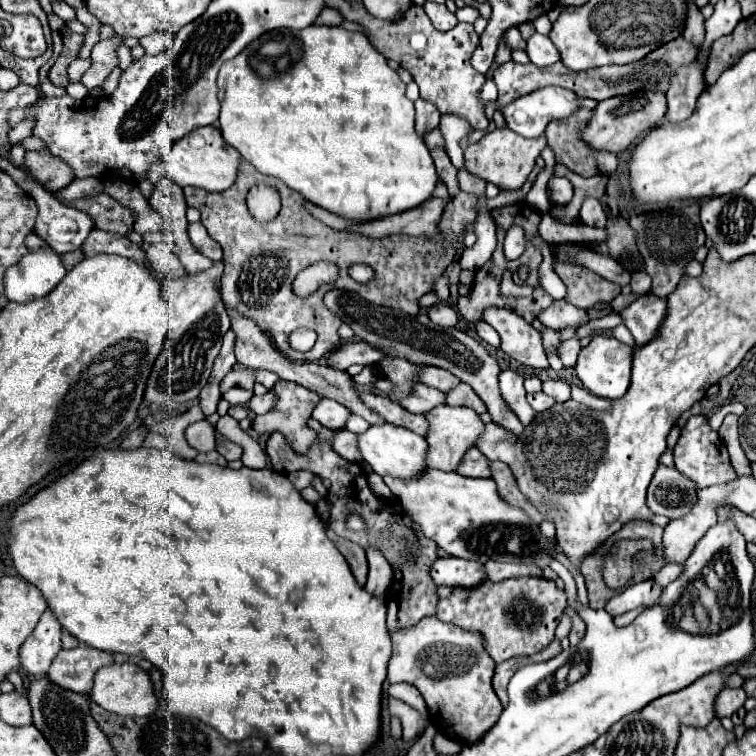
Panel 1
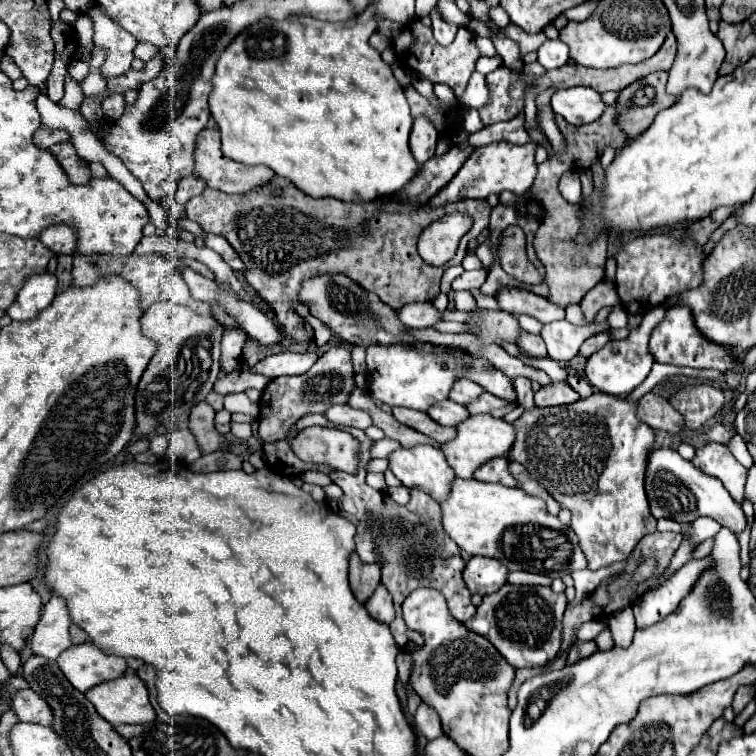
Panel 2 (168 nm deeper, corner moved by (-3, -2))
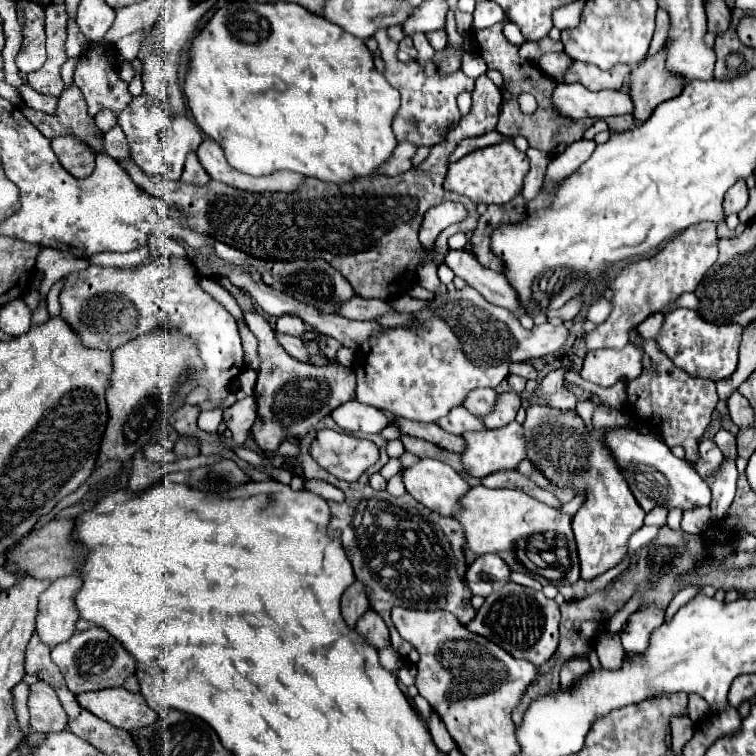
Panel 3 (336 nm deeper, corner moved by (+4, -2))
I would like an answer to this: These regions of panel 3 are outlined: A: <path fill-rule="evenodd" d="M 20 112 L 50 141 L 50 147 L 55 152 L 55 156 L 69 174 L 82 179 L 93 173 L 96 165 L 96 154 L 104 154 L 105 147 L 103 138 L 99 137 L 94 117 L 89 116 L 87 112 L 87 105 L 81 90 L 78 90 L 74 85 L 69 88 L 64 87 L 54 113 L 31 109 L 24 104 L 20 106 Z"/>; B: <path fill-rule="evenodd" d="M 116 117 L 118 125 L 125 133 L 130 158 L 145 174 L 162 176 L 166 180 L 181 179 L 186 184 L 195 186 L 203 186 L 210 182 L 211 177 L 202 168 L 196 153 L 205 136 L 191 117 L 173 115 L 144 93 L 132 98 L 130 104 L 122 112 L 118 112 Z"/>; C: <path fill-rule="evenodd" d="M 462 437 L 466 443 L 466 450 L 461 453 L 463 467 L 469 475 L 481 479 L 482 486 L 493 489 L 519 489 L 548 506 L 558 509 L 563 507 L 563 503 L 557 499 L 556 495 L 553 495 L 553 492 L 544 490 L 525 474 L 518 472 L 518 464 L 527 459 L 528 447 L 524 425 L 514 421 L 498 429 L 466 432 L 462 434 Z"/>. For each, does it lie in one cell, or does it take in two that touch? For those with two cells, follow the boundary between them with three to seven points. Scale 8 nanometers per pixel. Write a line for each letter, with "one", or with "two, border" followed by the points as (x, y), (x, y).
A: two, border (50, 141), (57, 136), (71, 134), (80, 139), (95, 154)
B: two, border (195, 151), (192, 150), (185, 157), (180, 178)
C: two, border (517, 470), (504, 469), (485, 475), (481, 479)

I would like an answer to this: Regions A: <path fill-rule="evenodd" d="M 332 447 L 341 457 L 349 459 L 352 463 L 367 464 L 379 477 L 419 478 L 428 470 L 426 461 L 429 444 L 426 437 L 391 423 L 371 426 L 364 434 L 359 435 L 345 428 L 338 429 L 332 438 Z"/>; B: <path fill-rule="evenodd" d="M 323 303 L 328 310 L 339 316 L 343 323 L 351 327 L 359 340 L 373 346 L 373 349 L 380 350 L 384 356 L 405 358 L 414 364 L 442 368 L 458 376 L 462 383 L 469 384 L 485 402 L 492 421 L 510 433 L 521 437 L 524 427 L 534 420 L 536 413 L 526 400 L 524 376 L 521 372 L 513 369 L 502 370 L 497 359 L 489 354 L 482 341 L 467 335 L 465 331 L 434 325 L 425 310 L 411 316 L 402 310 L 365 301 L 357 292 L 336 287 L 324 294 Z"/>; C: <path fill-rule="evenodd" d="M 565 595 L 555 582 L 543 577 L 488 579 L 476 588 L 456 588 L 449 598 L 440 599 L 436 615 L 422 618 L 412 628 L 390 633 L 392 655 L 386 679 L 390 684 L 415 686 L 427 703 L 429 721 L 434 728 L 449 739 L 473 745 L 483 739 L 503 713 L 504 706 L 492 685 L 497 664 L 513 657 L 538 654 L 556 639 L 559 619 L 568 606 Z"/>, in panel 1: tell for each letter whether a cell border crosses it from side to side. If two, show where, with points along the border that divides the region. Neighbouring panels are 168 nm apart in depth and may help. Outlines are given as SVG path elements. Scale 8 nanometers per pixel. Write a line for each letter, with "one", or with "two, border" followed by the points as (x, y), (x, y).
A: two, border (358, 435), (357, 445), (363, 462)
B: two, border (502, 370), (497, 377), (500, 393), (523, 427)
C: two, border (435, 617), (477, 632), (483, 640), (486, 651), (497, 663)

